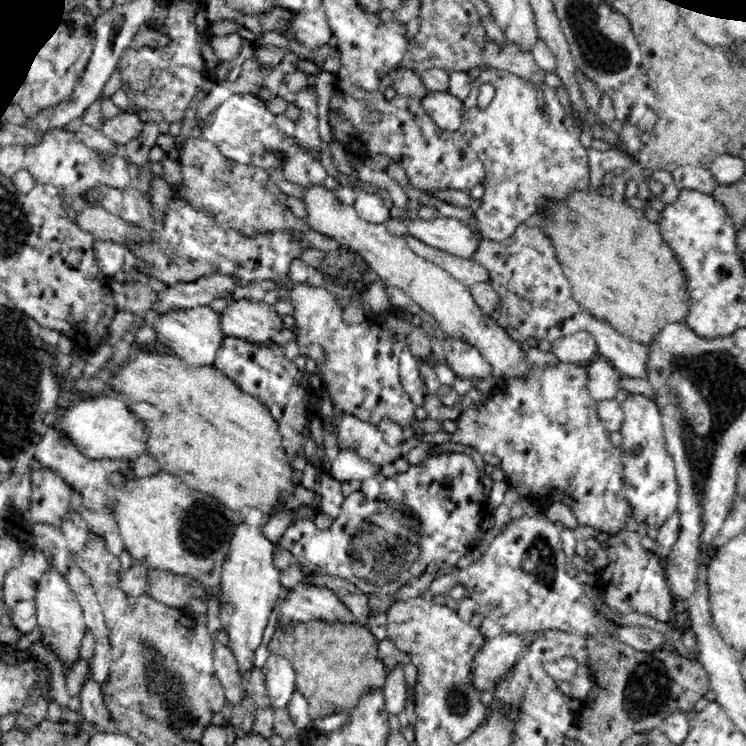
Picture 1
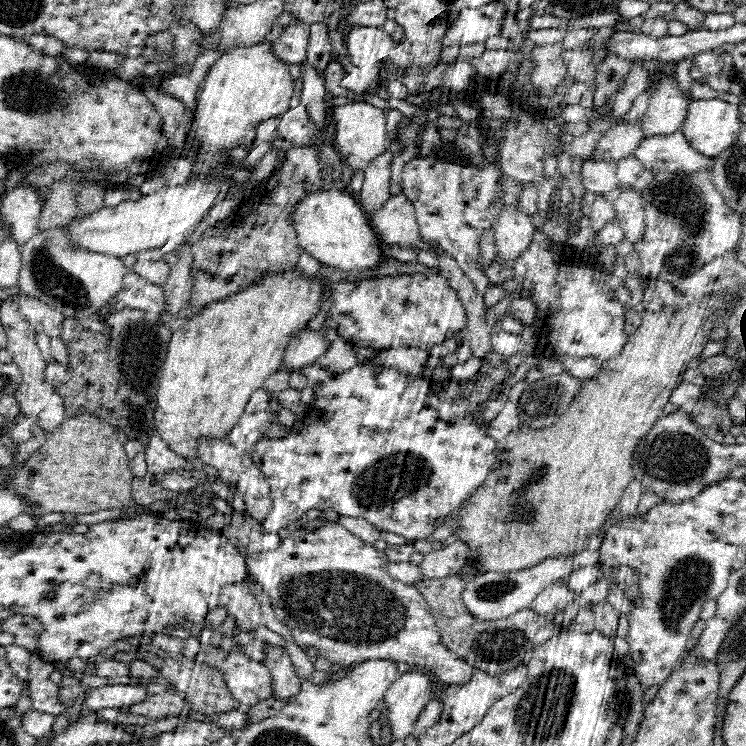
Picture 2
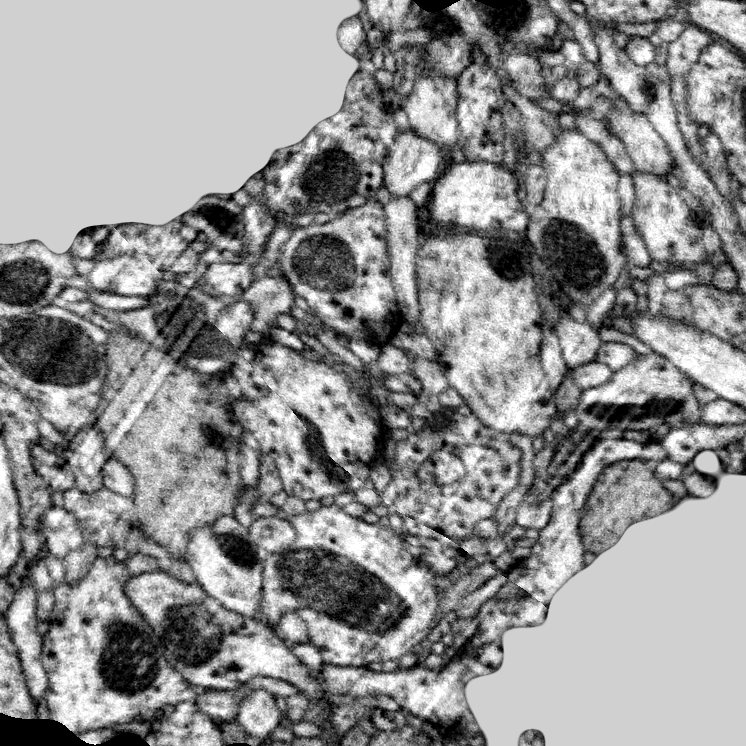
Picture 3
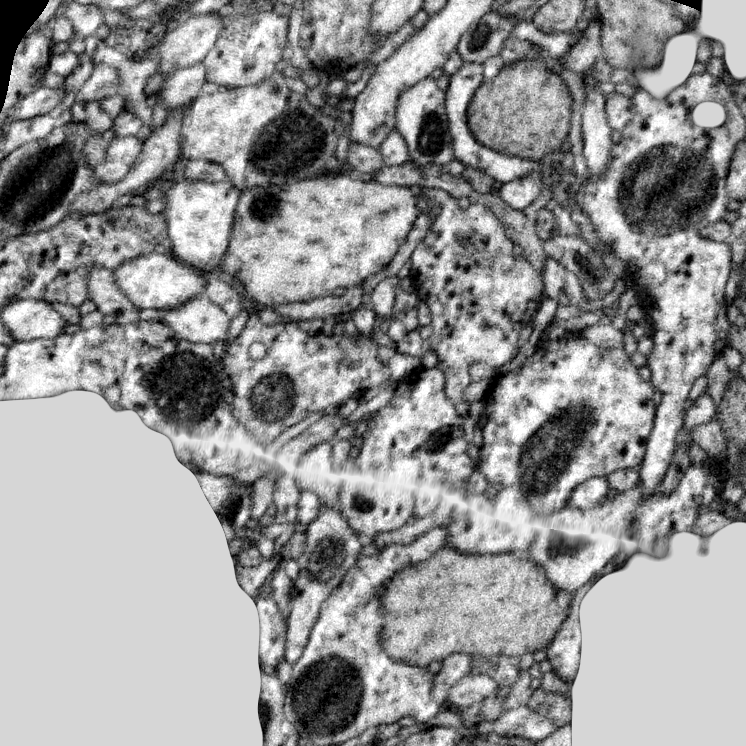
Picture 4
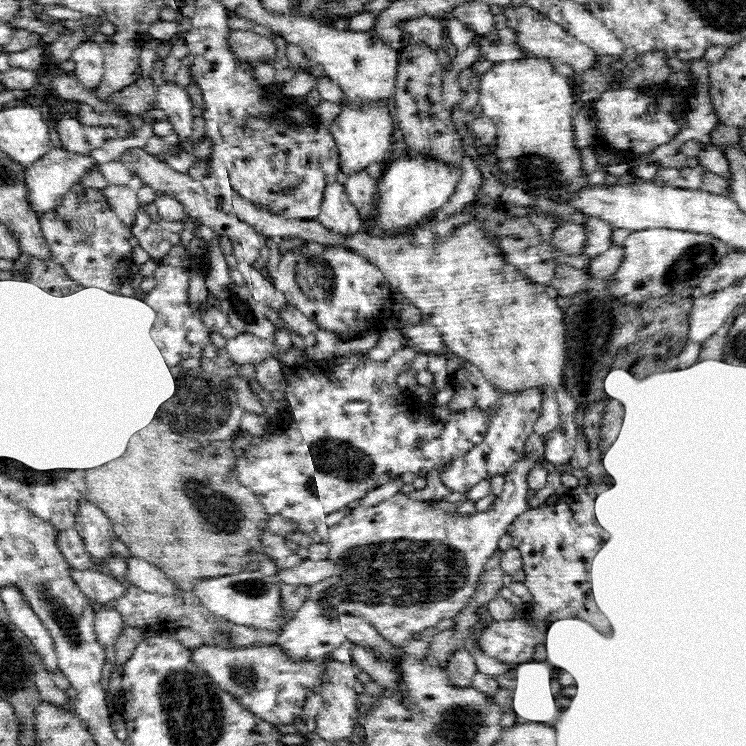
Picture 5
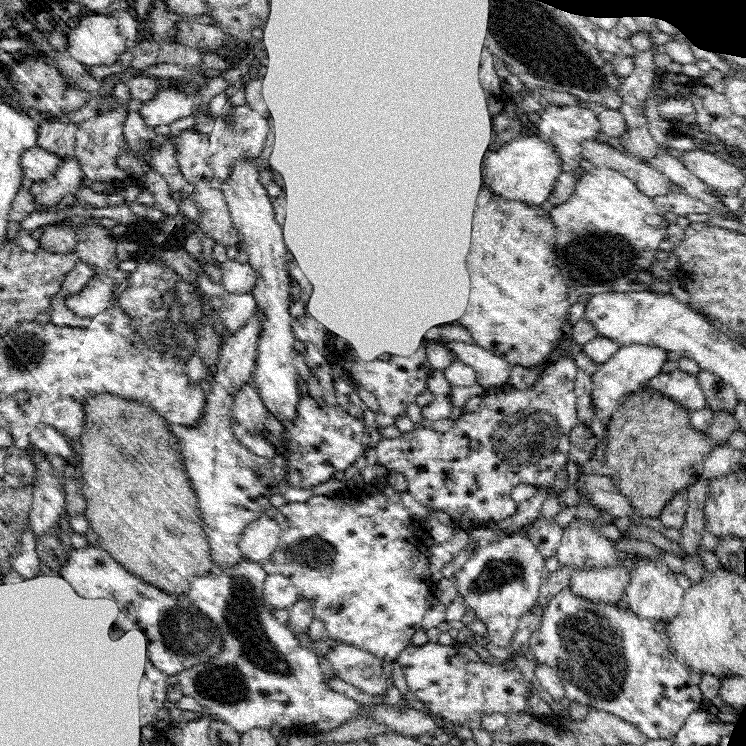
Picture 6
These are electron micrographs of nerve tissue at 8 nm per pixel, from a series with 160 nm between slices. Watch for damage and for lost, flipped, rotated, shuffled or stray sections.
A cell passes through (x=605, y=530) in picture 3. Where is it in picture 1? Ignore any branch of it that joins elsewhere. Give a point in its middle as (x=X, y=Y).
(x=335, y=663)

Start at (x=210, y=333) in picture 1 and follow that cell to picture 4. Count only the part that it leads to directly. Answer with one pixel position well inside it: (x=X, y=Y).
(x=156, y=280)

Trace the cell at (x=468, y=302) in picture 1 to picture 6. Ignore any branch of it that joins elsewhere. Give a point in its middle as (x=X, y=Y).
(x=247, y=203)

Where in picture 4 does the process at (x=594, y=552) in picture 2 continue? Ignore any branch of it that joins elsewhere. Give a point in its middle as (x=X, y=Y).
(x=572, y=547)

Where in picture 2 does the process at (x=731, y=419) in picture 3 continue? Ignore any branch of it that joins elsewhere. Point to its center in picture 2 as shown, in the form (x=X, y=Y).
(x=42, y=319)

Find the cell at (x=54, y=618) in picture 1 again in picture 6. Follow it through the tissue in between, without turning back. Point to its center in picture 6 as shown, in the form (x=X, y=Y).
(x=718, y=173)

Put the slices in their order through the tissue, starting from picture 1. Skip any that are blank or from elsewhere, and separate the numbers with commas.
1, 6, 4, 3, 5, 2

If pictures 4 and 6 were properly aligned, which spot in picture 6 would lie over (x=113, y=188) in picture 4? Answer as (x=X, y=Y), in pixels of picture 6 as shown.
(x=530, y=100)

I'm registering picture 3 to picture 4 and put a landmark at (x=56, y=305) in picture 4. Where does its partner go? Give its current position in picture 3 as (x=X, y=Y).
(x=403, y=46)

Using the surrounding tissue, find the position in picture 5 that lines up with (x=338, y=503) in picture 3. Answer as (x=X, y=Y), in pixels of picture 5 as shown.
(x=361, y=498)

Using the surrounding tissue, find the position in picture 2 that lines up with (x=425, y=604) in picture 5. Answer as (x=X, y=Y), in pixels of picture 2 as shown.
(x=315, y=641)

